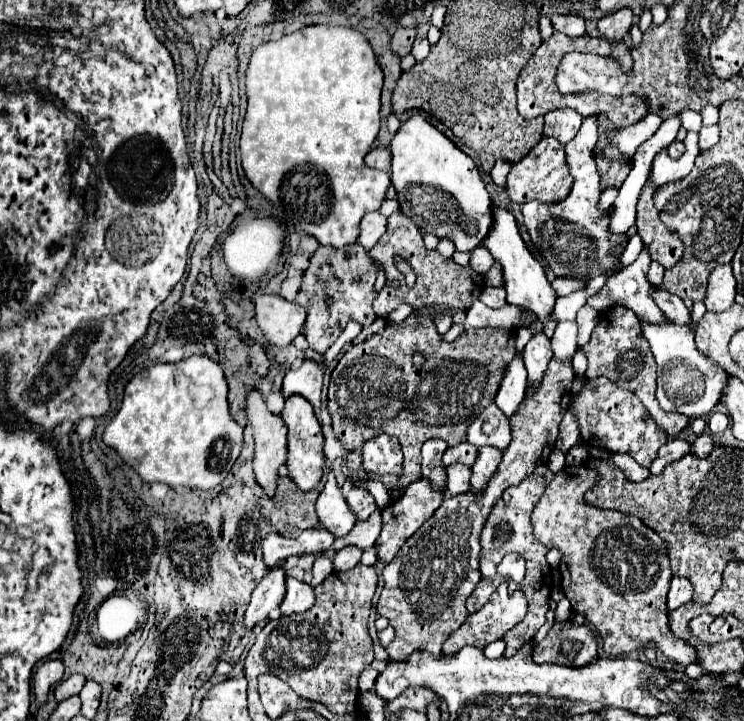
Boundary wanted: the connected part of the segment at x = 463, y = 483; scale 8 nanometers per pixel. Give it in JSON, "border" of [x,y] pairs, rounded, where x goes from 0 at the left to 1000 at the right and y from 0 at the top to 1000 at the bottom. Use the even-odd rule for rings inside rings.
{"border":[[[610,642],[599,648],[599,681],[610,689],[632,678],[632,648]]]}

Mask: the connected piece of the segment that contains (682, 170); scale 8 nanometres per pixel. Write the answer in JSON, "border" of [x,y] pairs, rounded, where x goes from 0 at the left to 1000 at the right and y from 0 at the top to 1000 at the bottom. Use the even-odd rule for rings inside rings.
{"border":[[[927,182],[919,201],[922,201],[922,209],[919,209],[919,215],[914,221],[901,221],[895,212],[887,212],[887,218],[879,221],[871,259],[887,259],[890,254],[917,248],[917,245],[922,245],[927,240],[927,234],[933,232],[933,221],[941,212],[938,209],[938,187]]]}

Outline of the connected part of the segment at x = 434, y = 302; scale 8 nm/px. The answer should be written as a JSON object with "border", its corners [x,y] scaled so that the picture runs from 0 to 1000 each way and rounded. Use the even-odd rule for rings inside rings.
{"border":[[[538,293],[527,295],[522,301],[522,315],[519,315],[519,323],[511,329],[511,334],[495,348],[497,356],[508,359],[516,373],[519,373],[519,384],[522,390],[538,390],[538,398],[535,401],[527,401],[527,398],[519,398],[508,406],[508,412],[503,415],[503,434],[511,437],[511,440],[519,440],[524,431],[530,431],[535,423],[546,420],[551,423],[556,431],[562,429],[570,429],[570,426],[578,426],[578,429],[589,429],[589,431],[608,431],[608,429],[626,429],[637,409],[642,406],[642,395],[640,395],[640,376],[634,376],[634,370],[621,370],[616,365],[610,365],[608,359],[597,359],[589,348],[578,348],[573,345],[570,340],[570,326],[565,323],[565,318],[551,307],[546,304]],[[530,354],[540,354],[543,359],[551,362],[556,379],[559,379],[559,393],[556,398],[546,398],[546,393],[540,390],[538,381],[532,381],[532,370],[530,370],[530,362],[527,356]]]}

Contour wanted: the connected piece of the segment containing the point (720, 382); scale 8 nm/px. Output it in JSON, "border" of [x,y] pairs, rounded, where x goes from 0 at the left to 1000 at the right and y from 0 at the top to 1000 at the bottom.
{"border":[[[945,419],[931,422],[926,451],[874,451],[868,445],[863,448],[866,467],[874,476],[874,484],[884,503],[884,542],[882,553],[892,570],[909,570],[919,573],[922,578],[946,578],[954,573],[960,562],[968,559],[970,540],[976,531],[976,515],[960,506],[949,492],[944,492],[935,484],[933,454],[949,434]]]}

